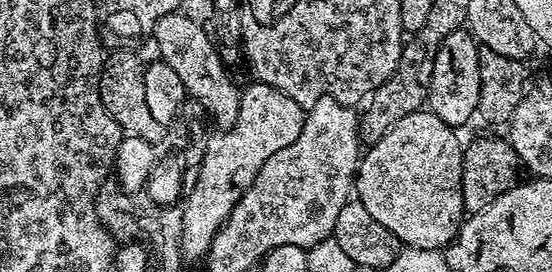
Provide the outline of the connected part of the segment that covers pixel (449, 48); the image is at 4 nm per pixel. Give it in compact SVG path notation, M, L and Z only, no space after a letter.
M465 27L458 28L440 46L436 54L436 66L432 66L432 86L430 87L430 98L428 101L429 111L439 116L443 122L451 128L461 129L461 124L466 124L470 119L475 119L480 102L480 58L478 57L479 43Z

